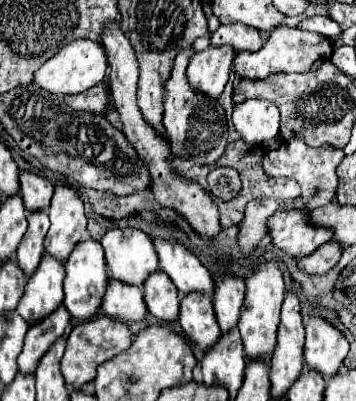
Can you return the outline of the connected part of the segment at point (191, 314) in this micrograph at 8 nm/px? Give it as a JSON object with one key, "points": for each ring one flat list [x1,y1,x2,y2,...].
{"points":[[190,293,188,297,182,297,180,325,184,335,194,341,194,345,202,351,210,349,220,339,220,327,214,317,212,299,200,293]]}

